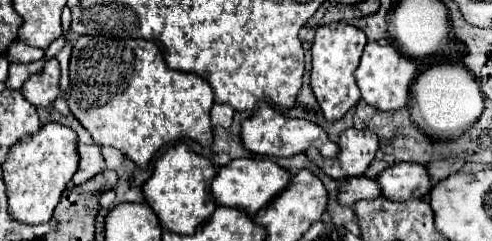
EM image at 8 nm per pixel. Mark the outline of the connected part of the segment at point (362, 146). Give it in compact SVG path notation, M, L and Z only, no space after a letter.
M347 128L337 138L337 146L339 146L337 160L345 174L363 176L363 172L369 168L371 160L379 150L379 140L377 134L373 134L371 130Z

